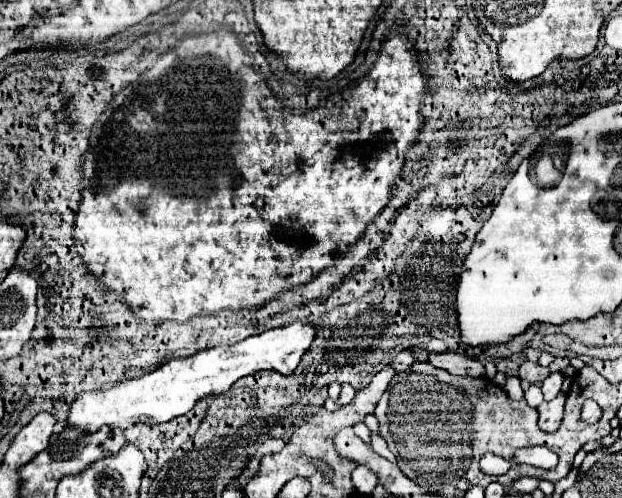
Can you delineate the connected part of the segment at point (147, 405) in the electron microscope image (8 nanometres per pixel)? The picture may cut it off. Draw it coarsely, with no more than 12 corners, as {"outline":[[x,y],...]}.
{"outline":[[313,325],[217,345],[83,393],[67,427],[165,423],[265,369],[291,375]]}

